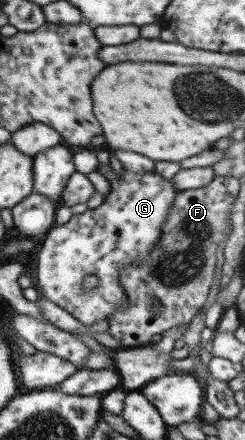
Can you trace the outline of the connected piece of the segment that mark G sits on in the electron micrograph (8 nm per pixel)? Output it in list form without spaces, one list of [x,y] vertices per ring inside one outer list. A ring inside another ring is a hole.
[[[97,166],[97,171],[109,183],[109,191],[103,195],[100,205],[94,209],[72,214],[69,220],[61,225],[52,226],[46,233],[38,253],[36,253],[36,283],[42,297],[64,309],[83,326],[92,326],[98,321],[108,321],[114,312],[120,312],[126,306],[124,290],[120,287],[119,271],[129,263],[141,263],[152,251],[153,243],[161,238],[161,227],[167,219],[169,207],[177,194],[172,180],[162,178],[156,173],[124,173],[117,176],[110,167]],[[86,276],[96,276],[94,290],[84,290],[82,281]]]

